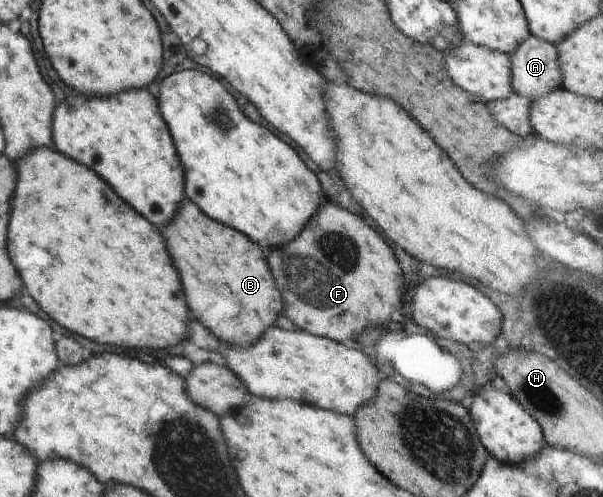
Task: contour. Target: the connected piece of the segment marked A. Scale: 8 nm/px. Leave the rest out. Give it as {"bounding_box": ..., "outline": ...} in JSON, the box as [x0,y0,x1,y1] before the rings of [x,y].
{"bounding_box":[510,36,563,100],"outline":[[[529,36],[510,60],[513,92],[535,100],[563,87],[558,51],[552,43]]]}

